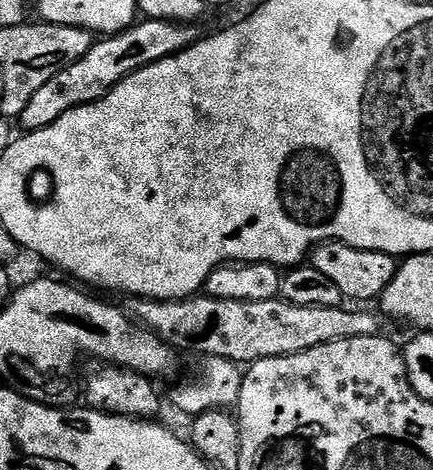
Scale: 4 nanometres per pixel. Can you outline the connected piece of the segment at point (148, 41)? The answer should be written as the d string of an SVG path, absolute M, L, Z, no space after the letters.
M141 19L127 28L125 32L118 32L115 36L100 38L93 43L91 50L74 66L66 66L66 70L58 70L46 86L41 86L30 98L26 107L18 113L21 129L24 132L37 132L62 118L71 108L81 108L87 104L98 102L118 82L122 82L130 74L158 62L162 58L170 58L191 44L201 39L199 27L191 24L177 24L174 20Z

